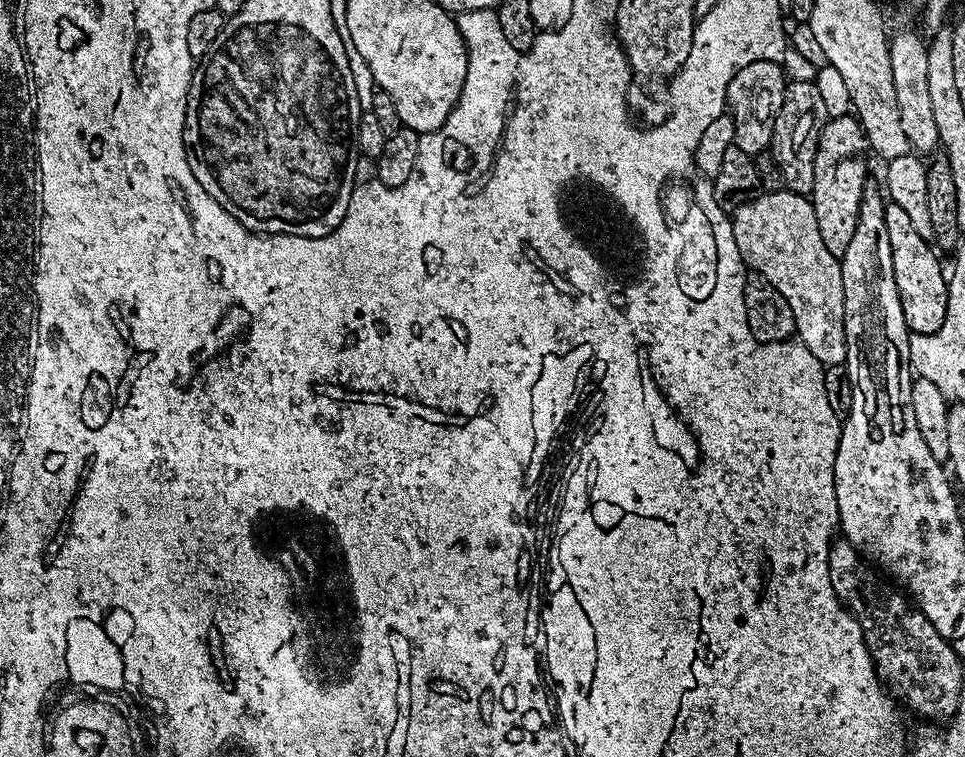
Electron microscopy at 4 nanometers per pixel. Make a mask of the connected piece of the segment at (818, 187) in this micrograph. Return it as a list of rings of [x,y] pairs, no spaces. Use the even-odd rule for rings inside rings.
[[[855,115],[834,117],[824,123],[824,129],[818,138],[814,190],[810,199],[818,218],[822,242],[826,242],[826,250],[830,250],[830,254],[837,258],[846,254],[846,246],[850,246],[850,238],[854,238],[854,226],[858,226],[858,206],[862,202],[864,181],[870,176],[868,156],[870,157],[868,140]]]

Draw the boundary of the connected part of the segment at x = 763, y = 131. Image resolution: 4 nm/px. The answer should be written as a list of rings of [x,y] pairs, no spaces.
[[[750,62],[750,66],[742,66],[728,87],[727,111],[734,122],[734,144],[738,150],[746,150],[746,154],[756,157],[759,152],[769,151],[774,134],[774,118],[782,106],[786,75],[780,64],[774,62]]]

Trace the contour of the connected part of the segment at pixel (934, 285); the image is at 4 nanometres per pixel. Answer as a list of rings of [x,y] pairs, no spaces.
[[[885,203],[886,231],[890,234],[890,250],[894,254],[894,282],[898,282],[898,298],[902,302],[902,318],[906,318],[909,333],[934,334],[946,318],[947,290],[949,281],[944,281],[937,249],[914,230],[906,210],[902,206]]]

